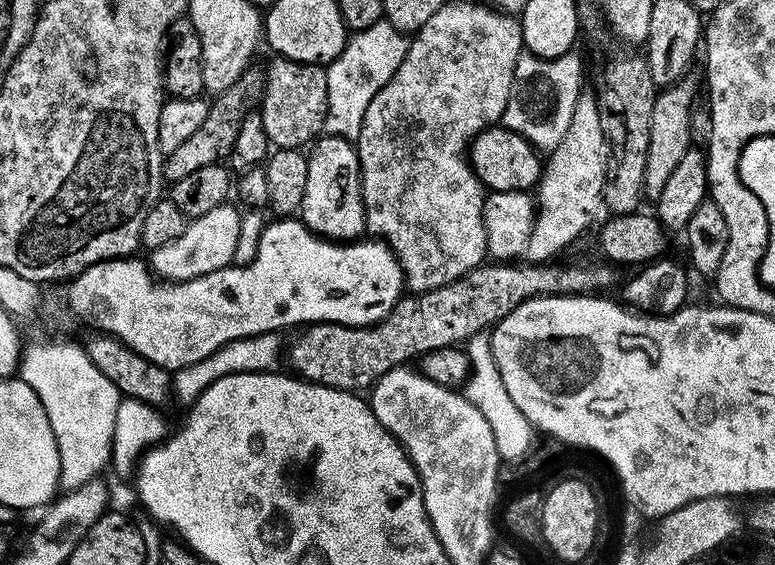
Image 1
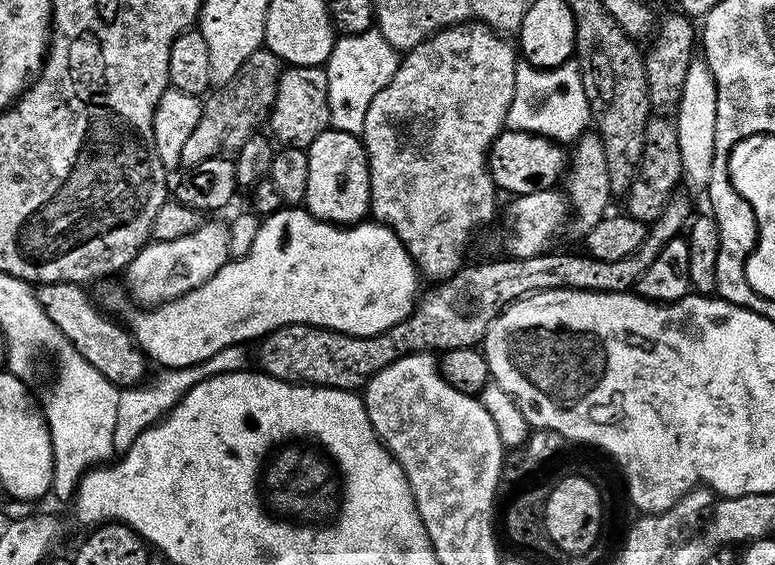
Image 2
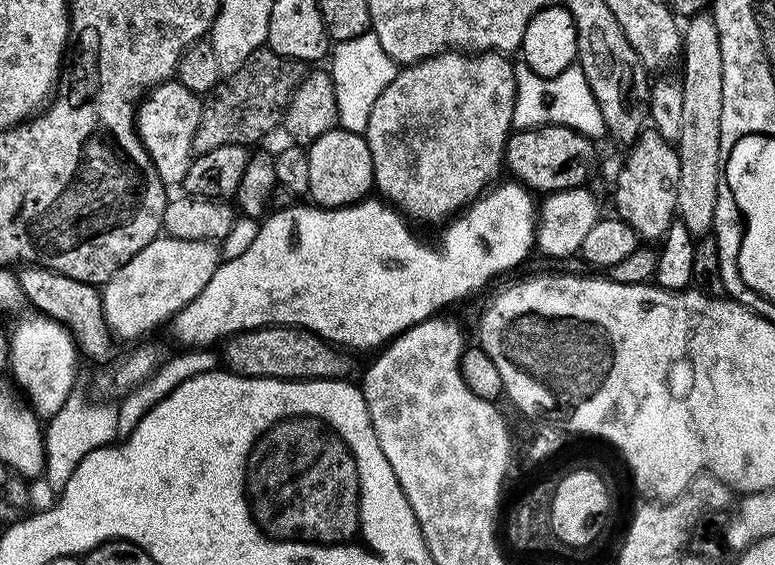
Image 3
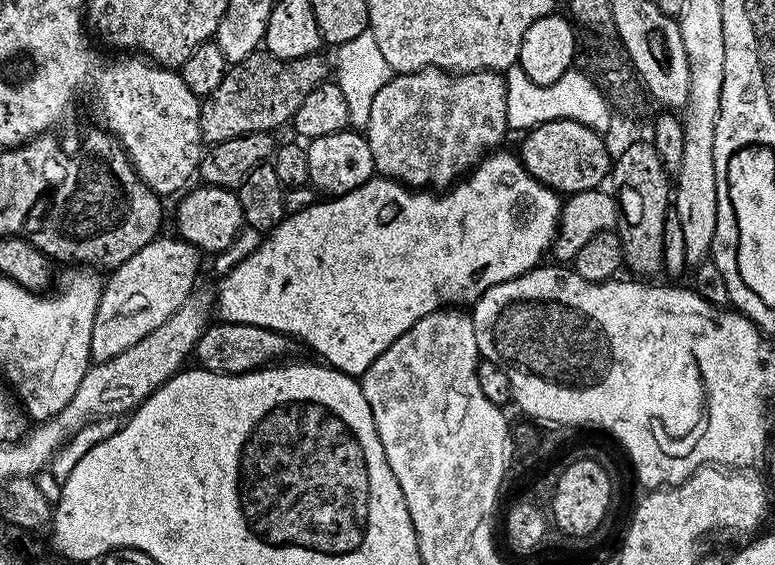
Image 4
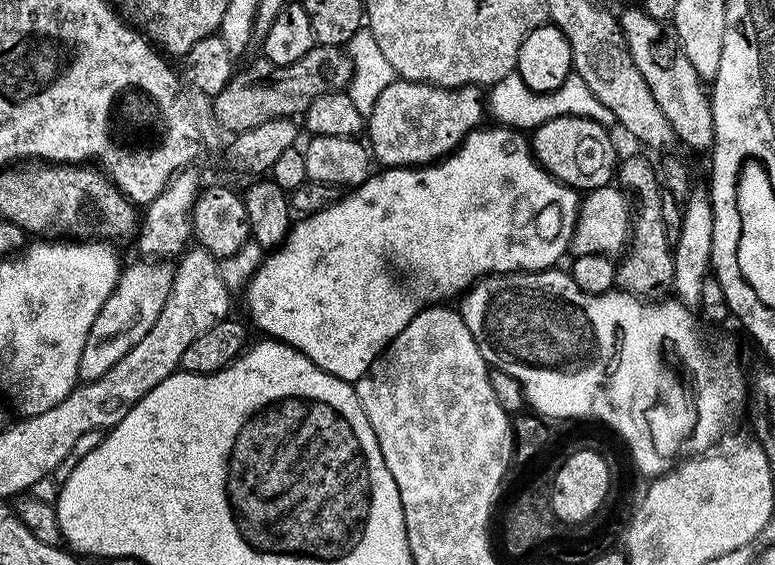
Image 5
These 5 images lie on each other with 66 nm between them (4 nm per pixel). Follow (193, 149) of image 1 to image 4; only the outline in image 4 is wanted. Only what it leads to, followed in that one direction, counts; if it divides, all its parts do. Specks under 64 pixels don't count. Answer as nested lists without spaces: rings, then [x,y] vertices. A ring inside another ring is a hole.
[[[257,50],[238,62],[235,66],[229,67],[227,74],[222,78],[218,90],[214,94],[203,97],[200,105],[200,138],[205,145],[211,146],[221,144],[230,138],[242,138],[246,134],[255,132],[275,133],[275,128],[287,125],[292,119],[292,115],[306,102],[306,98],[317,88],[319,84],[325,83],[330,76],[330,64],[323,60],[323,55],[313,54],[294,58],[293,60],[283,60],[277,56],[272,56],[266,50]]]

